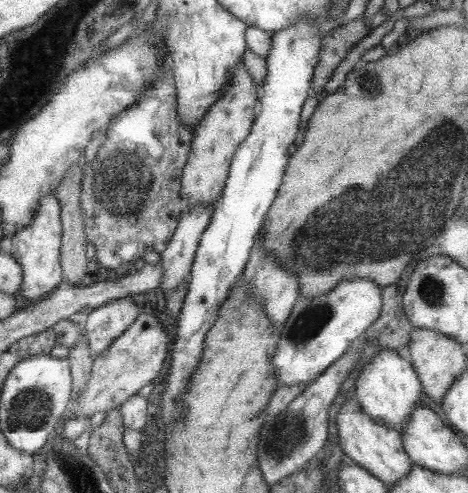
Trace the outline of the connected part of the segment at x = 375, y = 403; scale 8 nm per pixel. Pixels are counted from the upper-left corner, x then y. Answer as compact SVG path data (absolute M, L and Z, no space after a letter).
M382 350L359 372L355 384L355 400L370 418L400 431L409 421L420 400L423 387L410 363L402 361L392 350Z

